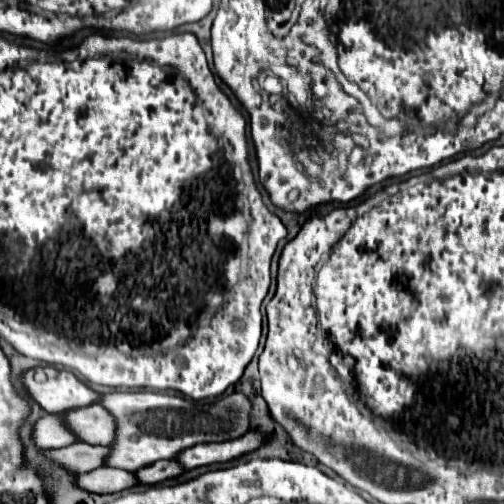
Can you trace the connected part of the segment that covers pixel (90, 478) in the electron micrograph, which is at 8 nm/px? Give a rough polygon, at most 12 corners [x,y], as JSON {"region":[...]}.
{"region":[[103,466],[79,474],[89,492],[115,494],[139,484],[133,472]]}

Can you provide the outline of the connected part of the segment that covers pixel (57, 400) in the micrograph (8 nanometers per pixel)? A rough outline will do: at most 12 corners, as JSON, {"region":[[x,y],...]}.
{"region":[[29,370],[23,382],[45,412],[97,404],[69,370]]}

